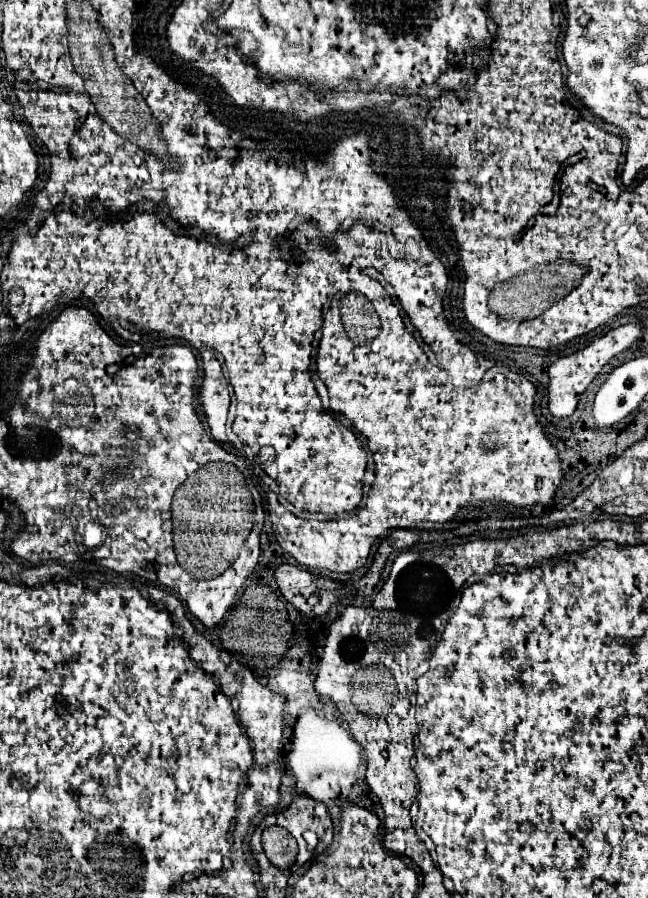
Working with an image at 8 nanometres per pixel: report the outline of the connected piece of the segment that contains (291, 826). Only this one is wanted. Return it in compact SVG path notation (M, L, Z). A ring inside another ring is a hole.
M298 796L286 812L276 814L276 824L284 826L298 840L298 846L300 846L298 864L304 864L314 854L324 852L332 842L332 820L330 820L328 808L322 802L316 802L306 796ZM304 830L312 830L318 836L318 846L314 852L308 852L304 848L304 840L302 840Z

